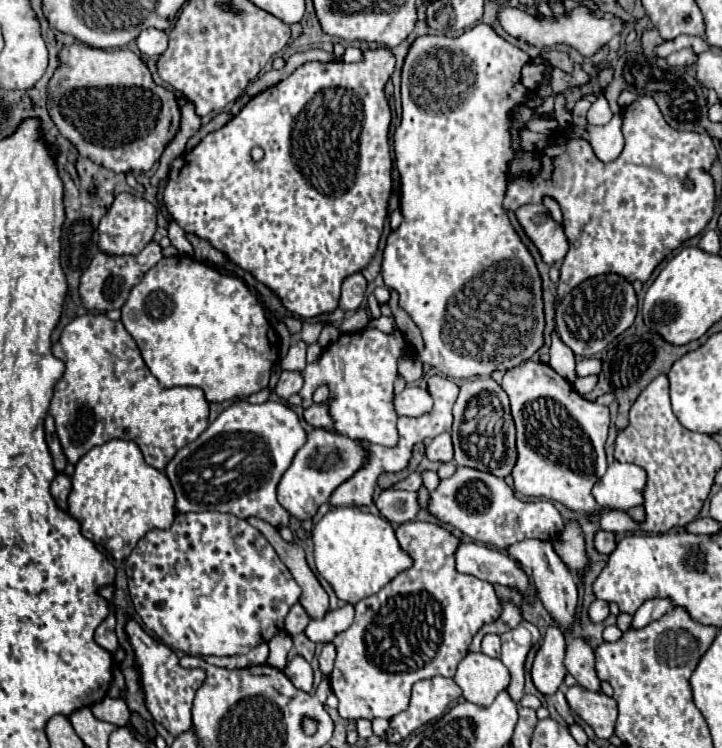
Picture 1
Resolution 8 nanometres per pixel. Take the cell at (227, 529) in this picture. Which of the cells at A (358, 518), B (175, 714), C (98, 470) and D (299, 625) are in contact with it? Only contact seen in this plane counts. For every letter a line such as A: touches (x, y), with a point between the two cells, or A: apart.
A: apart
B: touches (164, 644)
C: touches (149, 531)
D: touches (287, 613)

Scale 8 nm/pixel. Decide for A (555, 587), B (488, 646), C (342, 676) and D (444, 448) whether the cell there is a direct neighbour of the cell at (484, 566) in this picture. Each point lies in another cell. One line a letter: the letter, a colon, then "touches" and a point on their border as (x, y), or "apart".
A: touches (525, 570)
B: apart
C: touches (467, 573)
D: apart

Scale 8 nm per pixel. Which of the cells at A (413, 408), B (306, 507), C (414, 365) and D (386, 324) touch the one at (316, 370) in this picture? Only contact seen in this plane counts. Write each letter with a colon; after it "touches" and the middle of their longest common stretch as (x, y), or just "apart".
A: touches (393, 407)
B: touches (348, 436)
C: touches (398, 362)
D: touches (384, 331)

